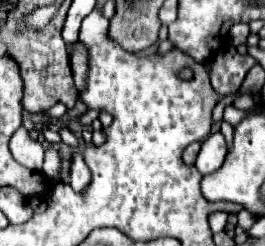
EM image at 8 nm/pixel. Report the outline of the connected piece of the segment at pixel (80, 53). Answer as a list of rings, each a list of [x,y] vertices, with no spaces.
[[[76,44],[76,48],[74,48],[72,72],[74,72],[76,88],[82,90],[84,88],[84,78],[86,78],[86,48],[82,44]]]

